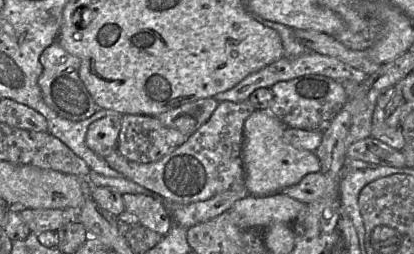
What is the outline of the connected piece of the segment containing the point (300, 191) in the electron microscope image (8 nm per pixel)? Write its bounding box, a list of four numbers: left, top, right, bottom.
[280,172,339,204]

